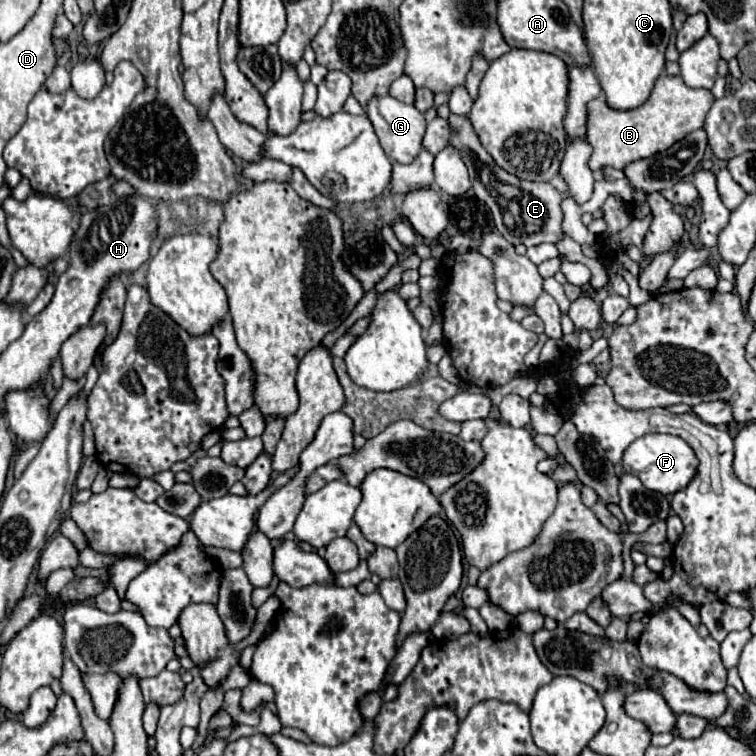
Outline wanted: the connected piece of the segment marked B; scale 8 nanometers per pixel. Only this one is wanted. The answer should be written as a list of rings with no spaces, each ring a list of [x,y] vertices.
[[[661,74],[655,82],[651,98],[633,110],[615,110],[607,106],[605,98],[599,96],[587,104],[585,140],[593,146],[593,156],[589,158],[589,168],[599,170],[605,166],[623,170],[627,164],[649,158],[657,152],[671,148],[677,140],[701,128],[705,116],[713,104],[713,94],[705,88],[689,88],[681,78]]]

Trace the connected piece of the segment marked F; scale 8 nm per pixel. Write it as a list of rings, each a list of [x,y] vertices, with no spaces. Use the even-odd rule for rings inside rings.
[[[669,434],[643,436],[635,440],[623,454],[623,470],[637,476],[647,490],[659,492],[663,496],[669,496],[687,488],[687,484],[697,474],[697,466],[699,466],[699,460],[691,450],[691,446],[679,436],[669,436]]]

